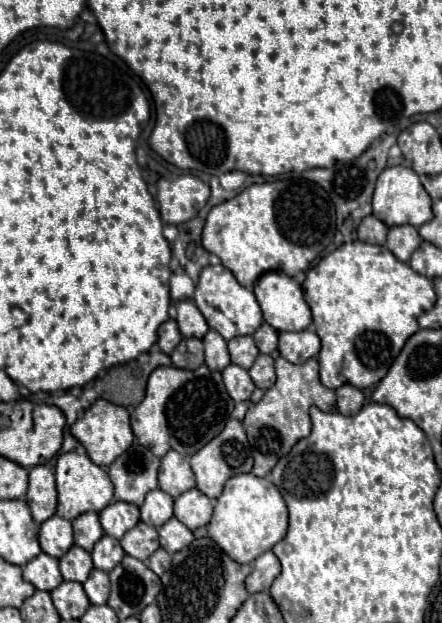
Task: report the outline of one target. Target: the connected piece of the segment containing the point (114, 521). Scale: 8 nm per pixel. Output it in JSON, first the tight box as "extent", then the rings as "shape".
{"extent":[100,502,140,538],"shape":[[[112,502],[100,512],[100,524],[108,536],[122,538],[140,520],[138,506],[130,502]]]}

